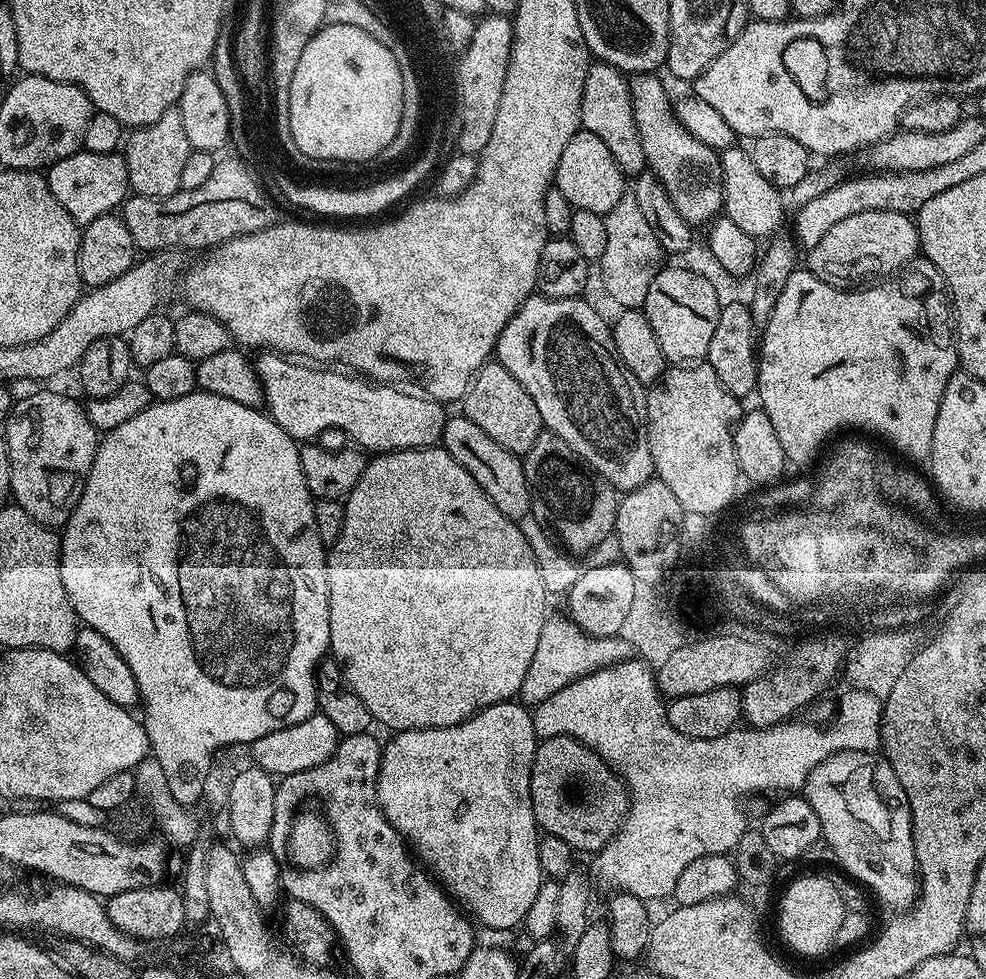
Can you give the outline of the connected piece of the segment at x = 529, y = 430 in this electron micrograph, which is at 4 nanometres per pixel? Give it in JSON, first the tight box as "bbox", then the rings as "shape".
{"bbox":[462,358,542,457],"shape":[[[495,358],[489,359],[488,363],[476,371],[463,398],[462,407],[463,415],[468,416],[474,426],[486,430],[486,434],[490,434],[490,438],[494,438],[498,446],[506,446],[506,450],[518,457],[523,457],[530,446],[534,446],[542,431],[534,398],[526,394],[522,382],[518,382],[518,378],[514,378],[514,374],[510,374],[510,370],[506,370],[506,366],[502,366]]]}

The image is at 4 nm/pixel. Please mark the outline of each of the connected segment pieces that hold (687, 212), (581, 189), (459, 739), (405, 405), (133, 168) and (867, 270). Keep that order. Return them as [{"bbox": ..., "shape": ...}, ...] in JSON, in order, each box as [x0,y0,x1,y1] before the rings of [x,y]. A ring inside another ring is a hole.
[{"bbox":[631,74,724,226],"shape":[[[636,74],[631,77],[634,120],[646,150],[647,167],[664,183],[676,209],[693,226],[711,221],[724,207],[724,188],[720,182],[720,157],[717,149],[698,142],[680,125],[673,101],[656,74]]]},{"bbox":[554,132,626,217],"shape":[[[576,132],[570,142],[566,142],[566,150],[562,150],[562,158],[556,167],[554,186],[566,194],[566,202],[570,202],[575,210],[590,210],[604,217],[618,205],[626,191],[626,173],[614,162],[614,154],[610,154],[606,142],[598,138],[598,134]]]},{"bbox":[376,702,542,929],"shape":[[[519,702],[495,704],[489,708],[483,708],[481,712],[471,716],[469,720],[464,720],[462,723],[449,728],[411,728],[408,732],[396,732],[393,737],[389,744],[383,745],[380,757],[380,773],[376,783],[376,797],[381,810],[384,811],[384,817],[394,826],[394,830],[400,833],[405,841],[411,845],[415,855],[431,869],[435,879],[439,881],[444,891],[452,897],[461,909],[467,910],[477,921],[480,919],[479,923],[483,926],[519,929],[519,924],[527,918],[528,911],[535,906],[536,899],[540,896],[540,880],[542,881],[540,863],[538,862],[540,836],[538,835],[538,825],[534,818],[532,795],[530,794],[532,763],[538,743],[531,711]]]},{"bbox":[254,350,446,454],"shape":[[[264,350],[257,356],[254,369],[264,391],[266,411],[297,442],[315,441],[320,438],[316,436],[337,428],[353,440],[349,441],[357,449],[368,454],[431,448],[441,443],[446,419],[441,401],[403,392],[403,387],[388,382],[369,382],[344,370],[331,372],[328,366],[297,362],[275,350]]]},{"bbox":[122,107,193,200],"shape":[[[179,107],[166,110],[166,114],[158,118],[158,122],[131,129],[122,144],[129,189],[137,196],[149,196],[155,200],[164,200],[181,191],[182,169],[186,158],[193,151],[186,138],[186,130],[182,127]]]},{"bbox":[806,210,920,286],"shape":[[[866,210],[866,214],[842,218],[842,222],[835,224],[818,241],[818,246],[807,249],[806,268],[828,284],[860,286],[899,273],[917,259],[920,251],[917,221],[912,216],[903,216],[890,210]]]}]

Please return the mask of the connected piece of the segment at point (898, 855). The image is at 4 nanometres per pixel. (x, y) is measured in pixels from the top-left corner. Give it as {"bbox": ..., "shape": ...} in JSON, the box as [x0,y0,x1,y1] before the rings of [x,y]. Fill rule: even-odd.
{"bbox":[802,752,920,910],"shape":[[[839,752],[826,760],[826,762],[818,765],[814,771],[809,774],[808,782],[802,789],[803,795],[810,802],[810,806],[814,806],[814,814],[818,814],[818,822],[820,823],[820,835],[826,842],[834,848],[836,855],[835,863],[852,880],[859,882],[865,889],[870,890],[884,904],[889,904],[892,908],[900,908],[896,910],[908,910],[916,904],[920,895],[920,874],[916,867],[916,851],[914,850],[914,834],[912,833],[912,815],[910,814],[910,806],[906,798],[906,790],[902,786],[902,782],[898,782],[898,774],[894,774],[894,770],[890,766],[890,762],[883,755],[876,752]]]}

